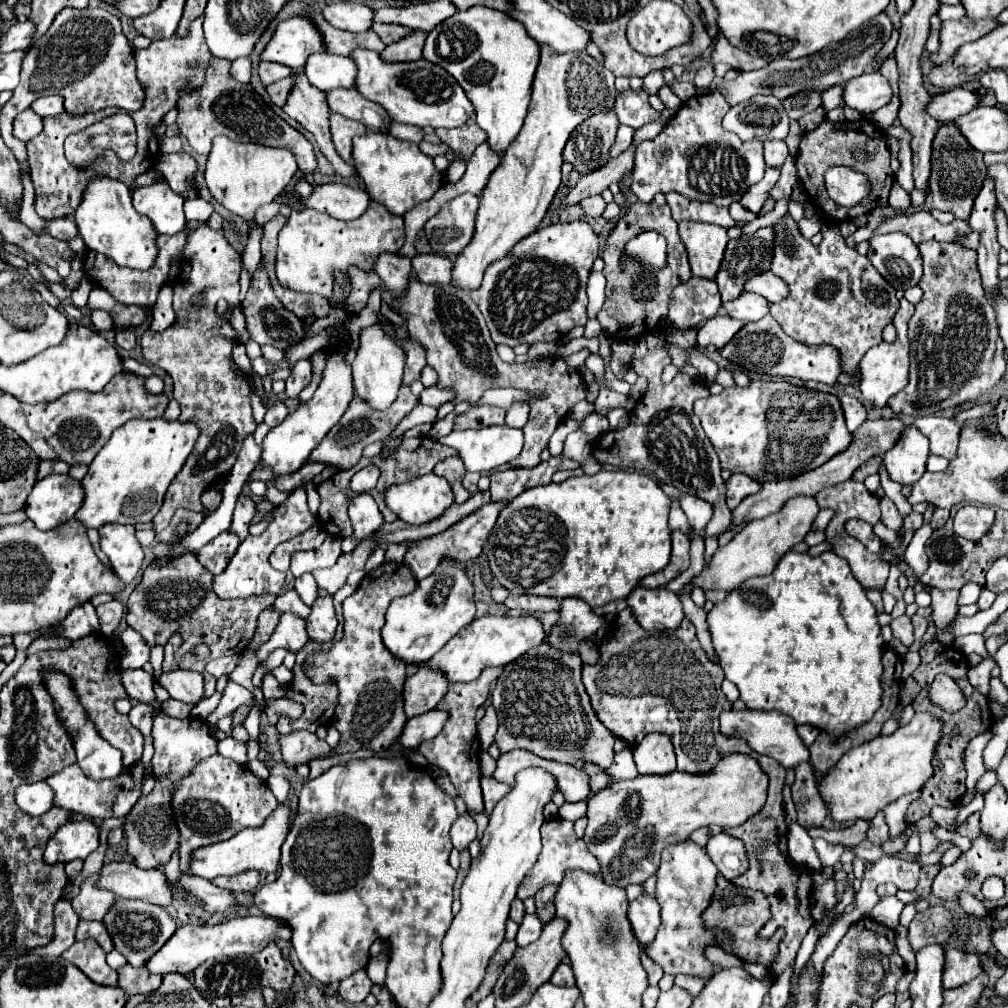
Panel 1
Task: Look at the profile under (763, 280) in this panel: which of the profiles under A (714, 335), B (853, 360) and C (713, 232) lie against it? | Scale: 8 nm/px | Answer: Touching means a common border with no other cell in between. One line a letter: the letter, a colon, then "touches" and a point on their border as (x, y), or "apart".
A: apart
B: touches (784, 283)
C: apart

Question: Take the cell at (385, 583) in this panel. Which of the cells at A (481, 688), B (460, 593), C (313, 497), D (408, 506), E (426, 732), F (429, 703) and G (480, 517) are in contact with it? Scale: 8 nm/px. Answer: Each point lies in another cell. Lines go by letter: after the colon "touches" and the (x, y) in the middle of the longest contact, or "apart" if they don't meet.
A: apart
B: touches (384, 624)
C: apart
D: apart
E: touches (403, 729)
F: touches (403, 695)
G: touches (411, 570)

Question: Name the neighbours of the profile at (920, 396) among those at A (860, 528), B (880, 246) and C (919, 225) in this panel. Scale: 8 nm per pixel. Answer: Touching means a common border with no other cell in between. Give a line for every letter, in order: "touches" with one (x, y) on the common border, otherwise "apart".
A: apart
B: touches (922, 264)
C: touches (936, 241)

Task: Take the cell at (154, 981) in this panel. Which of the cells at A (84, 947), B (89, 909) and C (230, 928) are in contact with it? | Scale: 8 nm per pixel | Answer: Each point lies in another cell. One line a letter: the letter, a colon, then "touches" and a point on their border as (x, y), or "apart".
A: touches (118, 977)
B: apart
C: touches (153, 972)

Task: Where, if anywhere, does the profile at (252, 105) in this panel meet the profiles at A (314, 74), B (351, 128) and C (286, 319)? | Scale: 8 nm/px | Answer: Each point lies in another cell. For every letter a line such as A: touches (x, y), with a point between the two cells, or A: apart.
A: apart
B: apart
C: apart

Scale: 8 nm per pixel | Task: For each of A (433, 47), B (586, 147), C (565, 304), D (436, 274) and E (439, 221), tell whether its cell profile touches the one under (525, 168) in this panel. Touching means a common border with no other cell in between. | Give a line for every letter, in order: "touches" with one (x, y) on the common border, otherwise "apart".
A: touches (529, 101)
B: touches (580, 124)
C: touches (504, 256)
D: touches (451, 271)
E: touches (474, 228)

